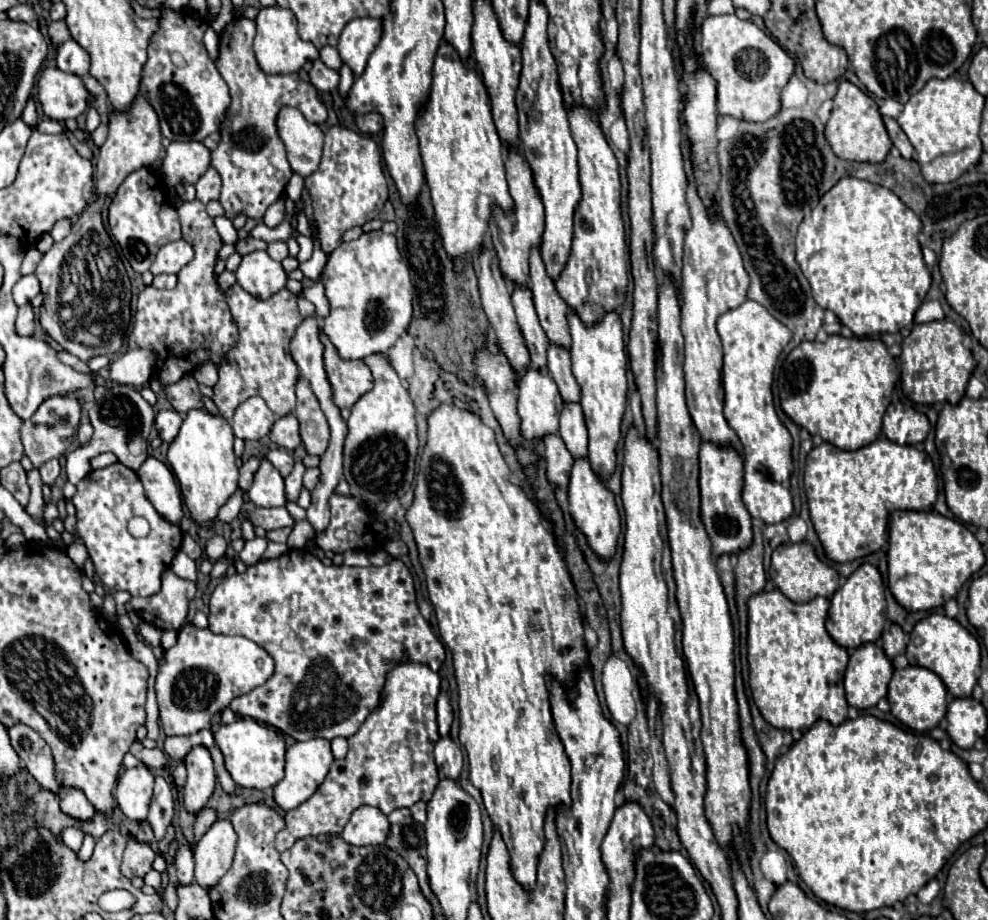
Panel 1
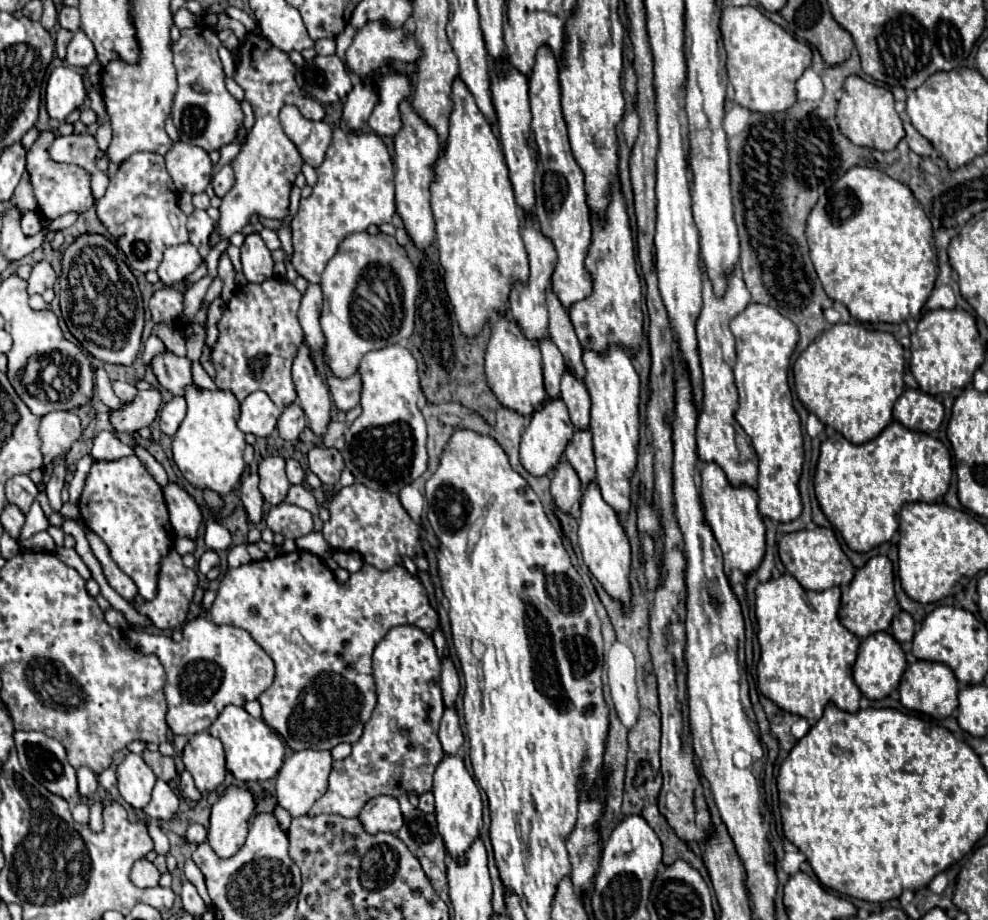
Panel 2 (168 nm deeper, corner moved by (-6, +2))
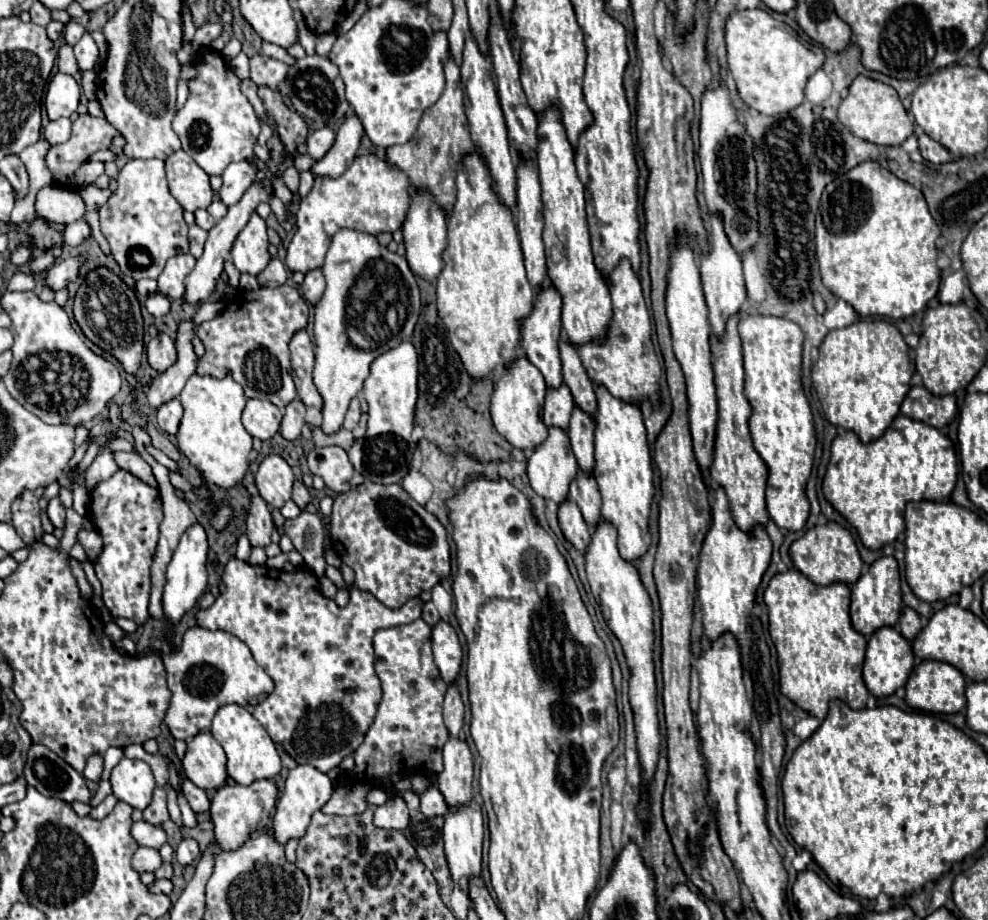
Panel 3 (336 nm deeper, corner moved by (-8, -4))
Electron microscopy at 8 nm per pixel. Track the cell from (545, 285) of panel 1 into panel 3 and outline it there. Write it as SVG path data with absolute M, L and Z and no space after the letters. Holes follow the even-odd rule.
M560 339L558 345L560 345L560 357L562 357L562 377L564 377L564 383L572 391L574 403L578 407L582 407L586 413L594 415L594 411L596 411L594 383L588 377L582 361L578 357L578 349L566 339Z

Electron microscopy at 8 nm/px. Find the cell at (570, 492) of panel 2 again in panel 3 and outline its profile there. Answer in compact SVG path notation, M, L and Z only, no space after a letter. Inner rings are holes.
M564 501L564 505L560 505L558 509L558 523L560 529L564 533L564 537L584 553L584 549L588 547L590 541L590 527L586 525L578 505L574 501Z

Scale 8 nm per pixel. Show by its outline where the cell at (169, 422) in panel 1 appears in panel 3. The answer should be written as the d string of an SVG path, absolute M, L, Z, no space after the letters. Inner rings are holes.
M172 399L168 403L164 403L162 407L158 407L156 417L158 417L158 429L166 431L170 435L174 435L180 427L180 417L184 415L184 409L180 405L178 399Z

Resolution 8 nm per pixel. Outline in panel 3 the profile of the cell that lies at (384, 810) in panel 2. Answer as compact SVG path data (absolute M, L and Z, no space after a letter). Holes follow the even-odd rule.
M392 797L388 803L374 809L374 825L380 829L404 831L408 827L408 807L400 797Z

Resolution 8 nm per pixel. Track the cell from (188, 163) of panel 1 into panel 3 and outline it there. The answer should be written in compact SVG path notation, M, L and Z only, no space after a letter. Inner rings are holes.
M182 149L166 159L166 177L170 193L178 199L182 209L208 209L212 203L208 173L204 173L204 169L200 169L200 165L196 165L196 161L192 161L192 157L188 157Z

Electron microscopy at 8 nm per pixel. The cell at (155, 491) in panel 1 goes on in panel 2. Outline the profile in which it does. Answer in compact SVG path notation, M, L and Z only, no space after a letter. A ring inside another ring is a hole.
M174 483L164 487L164 499L166 499L168 511L170 511L170 525L176 533L176 537L196 539L198 529L204 523L198 503L182 487L178 487Z

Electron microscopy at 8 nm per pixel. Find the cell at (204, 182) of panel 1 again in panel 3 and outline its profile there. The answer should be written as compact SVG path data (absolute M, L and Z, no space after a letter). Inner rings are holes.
M248 161L230 163L222 173L222 187L218 191L218 197L224 205L234 205L240 201L244 191L254 183L256 179L256 167Z

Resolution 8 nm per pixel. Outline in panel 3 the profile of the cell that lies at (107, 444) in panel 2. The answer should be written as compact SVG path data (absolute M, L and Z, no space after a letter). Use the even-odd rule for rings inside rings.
M114 451L114 457L116 457L116 465L120 469L130 471L136 477L140 477L142 481L146 481L152 487L156 487L156 481L154 481L154 475L152 475L150 465L136 451Z

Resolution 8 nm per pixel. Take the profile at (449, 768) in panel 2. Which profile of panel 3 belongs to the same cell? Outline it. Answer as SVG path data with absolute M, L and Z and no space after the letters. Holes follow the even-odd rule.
M450 737L444 745L444 769L436 787L450 809L472 805L472 753L462 739Z

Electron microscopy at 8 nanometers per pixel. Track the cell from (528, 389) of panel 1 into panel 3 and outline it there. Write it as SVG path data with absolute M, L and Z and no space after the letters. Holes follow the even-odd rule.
M550 427L548 437L538 447L534 447L526 463L526 473L528 473L532 489L544 499L554 499L556 503L562 503L568 497L568 485L574 479L576 471L578 471L578 463L572 453L572 445L568 441L568 433L560 427Z

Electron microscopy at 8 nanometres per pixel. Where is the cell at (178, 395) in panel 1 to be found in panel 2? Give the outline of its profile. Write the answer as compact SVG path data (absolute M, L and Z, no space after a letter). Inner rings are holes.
M164 351L162 355L156 355L150 363L154 375L158 377L160 385L168 389L172 395L182 395L184 387L192 383L190 373L190 359L178 357L172 351Z

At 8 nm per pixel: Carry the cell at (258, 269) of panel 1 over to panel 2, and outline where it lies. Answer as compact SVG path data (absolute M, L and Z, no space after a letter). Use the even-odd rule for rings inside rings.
M250 233L240 247L244 277L250 283L262 283L274 275L274 261L270 257L270 249L264 245L260 233Z

